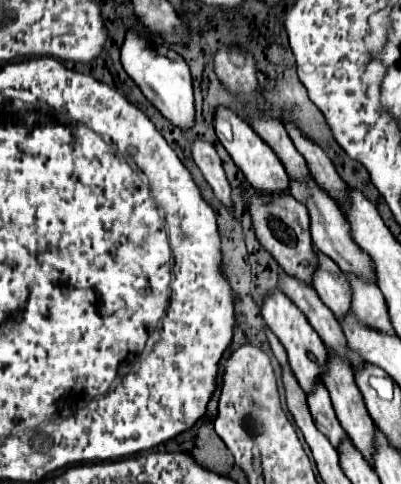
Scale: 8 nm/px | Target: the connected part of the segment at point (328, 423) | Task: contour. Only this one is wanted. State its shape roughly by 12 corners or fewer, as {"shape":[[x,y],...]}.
{"shape":[[315,382],[307,394],[315,426],[337,448],[345,438],[327,388]]}

